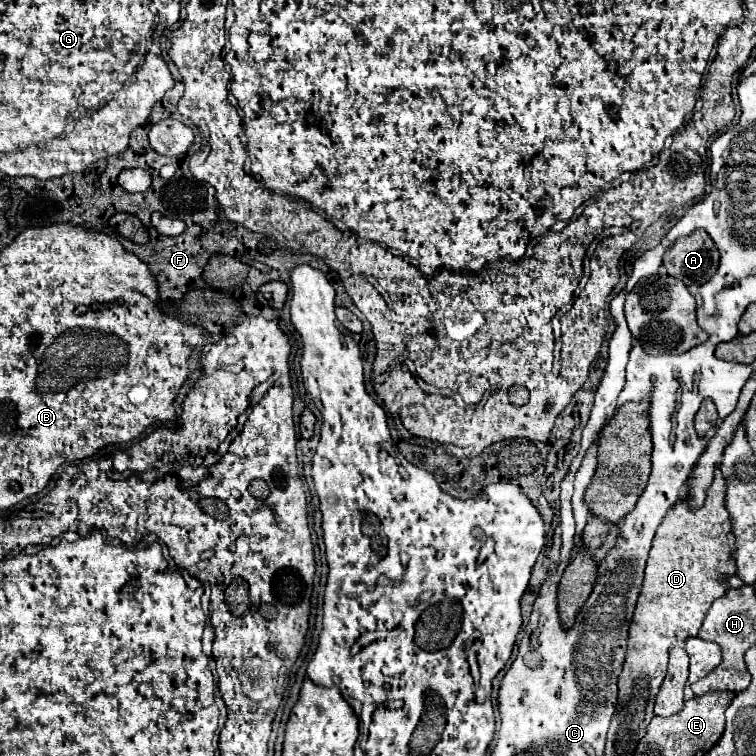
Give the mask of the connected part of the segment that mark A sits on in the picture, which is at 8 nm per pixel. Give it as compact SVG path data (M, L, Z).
M704 230L678 238L664 254L664 268L686 286L702 286L718 270L718 250Z

